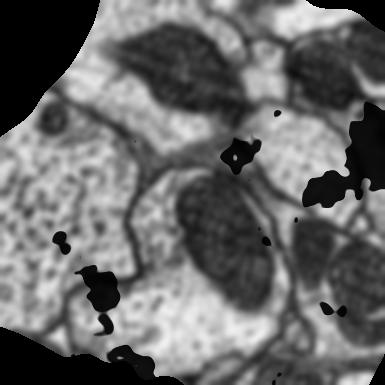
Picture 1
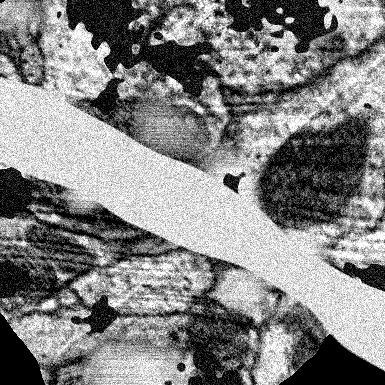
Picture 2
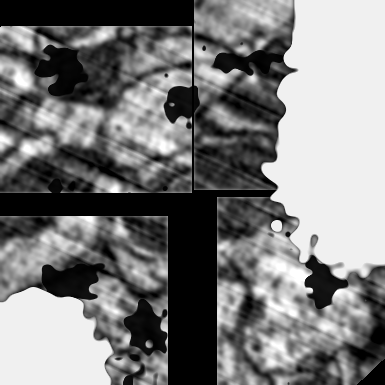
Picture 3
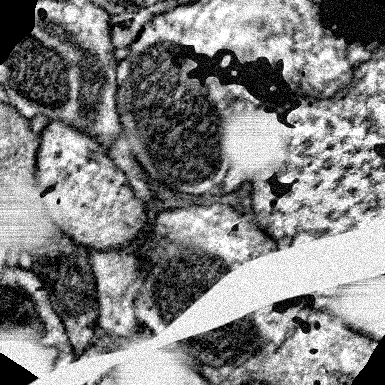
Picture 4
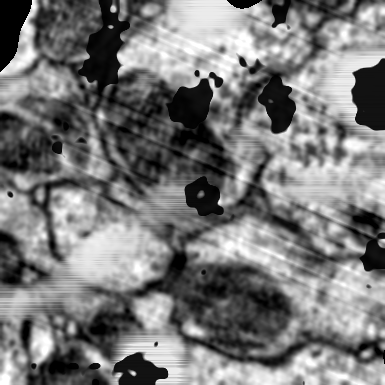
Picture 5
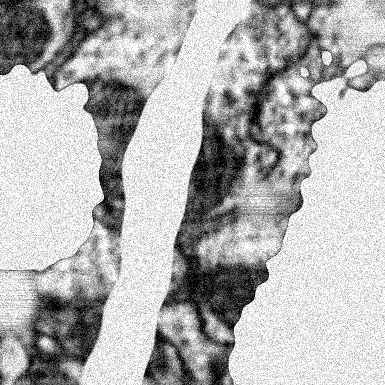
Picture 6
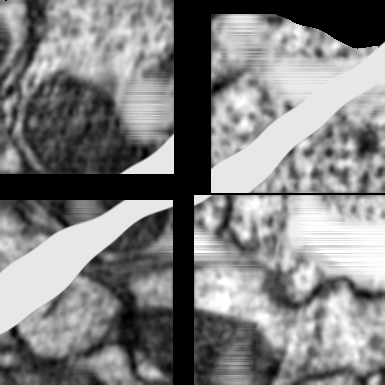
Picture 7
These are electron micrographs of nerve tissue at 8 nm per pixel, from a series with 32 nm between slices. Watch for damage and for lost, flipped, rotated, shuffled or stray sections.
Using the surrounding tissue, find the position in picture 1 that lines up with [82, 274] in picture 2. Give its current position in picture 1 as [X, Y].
[325, 225]

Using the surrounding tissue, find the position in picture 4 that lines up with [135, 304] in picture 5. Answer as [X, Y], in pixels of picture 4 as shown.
[94, 257]

